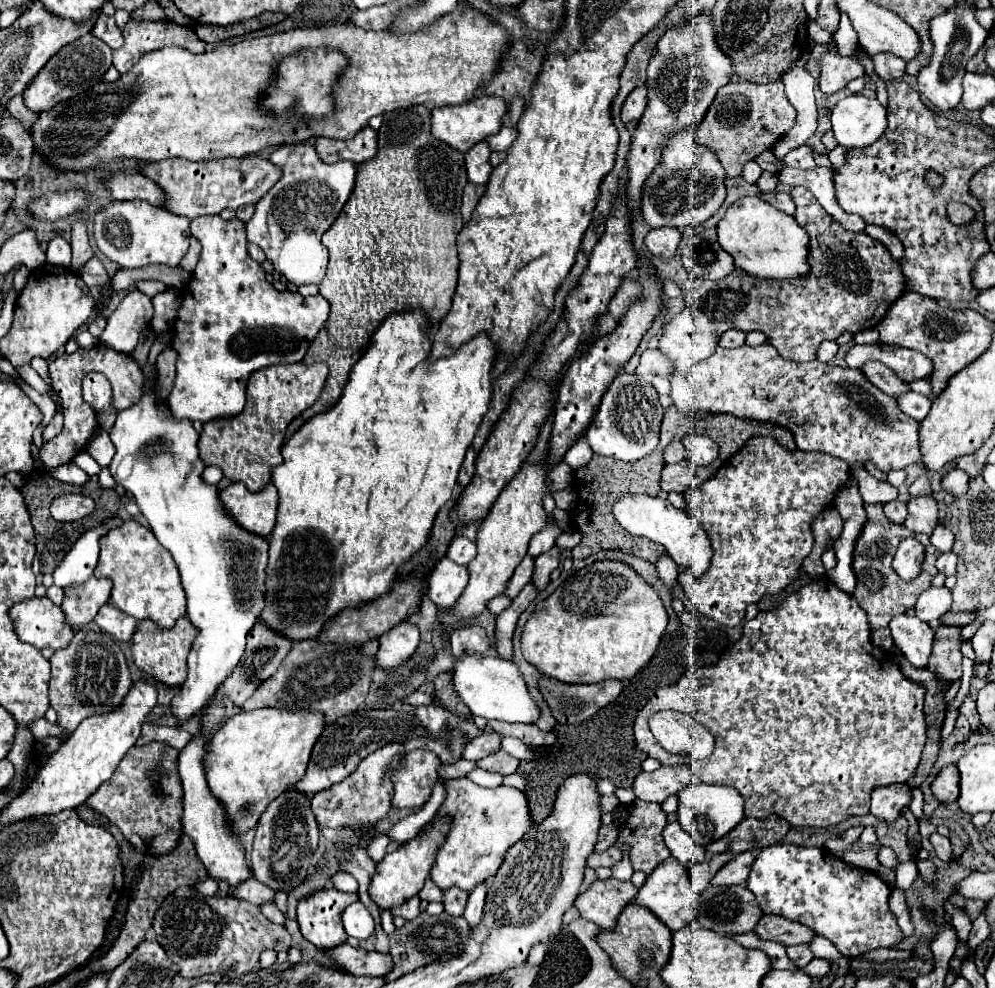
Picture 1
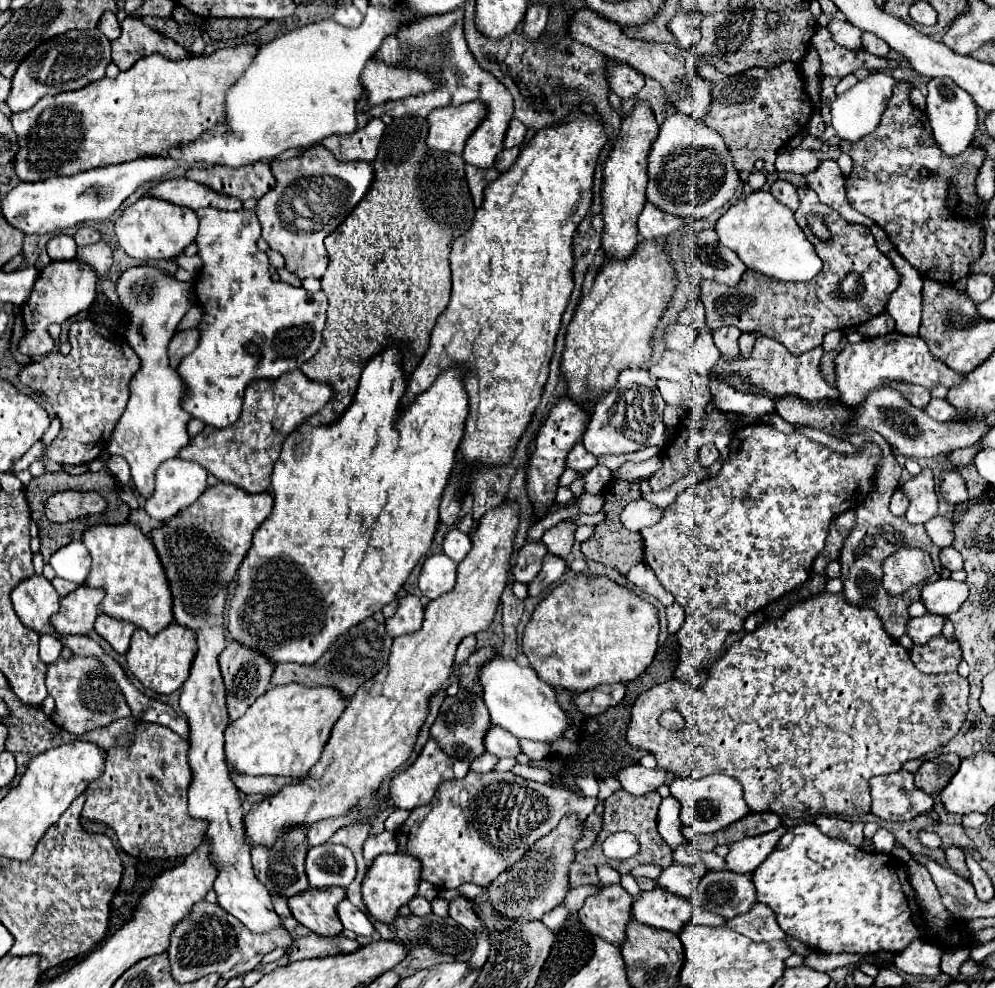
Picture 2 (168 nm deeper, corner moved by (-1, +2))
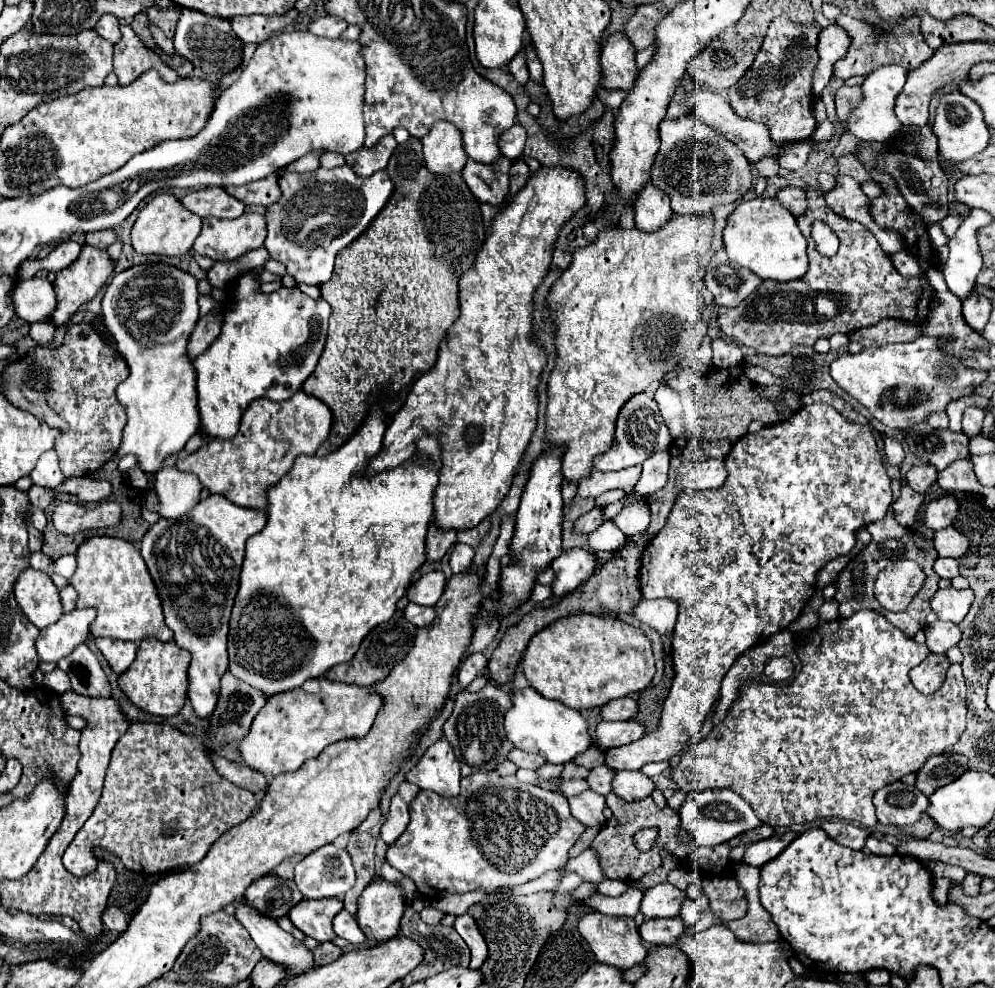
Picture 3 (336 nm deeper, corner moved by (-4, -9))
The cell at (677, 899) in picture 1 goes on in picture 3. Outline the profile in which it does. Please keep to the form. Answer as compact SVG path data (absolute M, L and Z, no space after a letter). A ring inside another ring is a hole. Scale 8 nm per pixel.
M645 919L639 933L647 945L677 945L677 939L685 931L685 921L675 919Z

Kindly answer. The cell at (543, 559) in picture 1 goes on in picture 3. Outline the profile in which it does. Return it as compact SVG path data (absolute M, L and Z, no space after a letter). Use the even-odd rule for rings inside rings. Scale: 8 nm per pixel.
M595 507L595 509L591 509L591 511L585 513L585 515L581 515L581 517L575 521L573 533L577 533L577 535L589 535L589 533L595 531L601 523L603 523L603 519L601 519L601 509Z

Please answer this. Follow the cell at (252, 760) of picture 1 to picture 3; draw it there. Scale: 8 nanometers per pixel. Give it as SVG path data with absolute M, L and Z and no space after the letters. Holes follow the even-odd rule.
M321 677L309 679L295 691L271 695L253 719L251 729L241 739L237 751L241 753L243 763L259 773L273 775L297 771L307 759L315 759L327 745L367 735L379 709L381 701L371 689L331 683L325 677L323 681Z

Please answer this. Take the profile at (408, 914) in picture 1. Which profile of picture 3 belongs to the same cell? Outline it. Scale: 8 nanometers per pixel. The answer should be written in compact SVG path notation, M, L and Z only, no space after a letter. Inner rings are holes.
M425 907L419 915L421 915L421 919L423 919L427 925L437 925L437 923L443 919L445 913L441 913L441 911L435 909L435 907Z

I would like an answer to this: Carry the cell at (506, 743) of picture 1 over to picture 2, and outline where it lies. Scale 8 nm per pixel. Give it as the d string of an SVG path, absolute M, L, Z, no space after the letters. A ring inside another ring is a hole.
M520 740L522 744L522 752L528 754L532 760L542 760L548 756L550 752L550 746L548 744L542 744L542 742L532 742L532 740Z

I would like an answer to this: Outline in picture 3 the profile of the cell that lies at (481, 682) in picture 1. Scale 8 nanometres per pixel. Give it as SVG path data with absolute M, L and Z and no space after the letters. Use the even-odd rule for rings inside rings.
M533 687L525 689L513 689L511 691L513 705L505 711L505 733L507 739L527 753L537 753L547 759L547 763L567 763L575 755L583 753L587 747L591 747L591 739L587 733L587 721L583 715L575 709L565 707L561 701L547 699L541 693L537 693Z

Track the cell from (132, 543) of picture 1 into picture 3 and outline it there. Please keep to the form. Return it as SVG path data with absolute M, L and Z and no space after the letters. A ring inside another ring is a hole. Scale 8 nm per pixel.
M91 537L77 551L77 571L71 585L79 593L77 607L97 607L97 619L91 623L93 637L111 637L125 641L143 641L155 637L173 639L165 625L161 599L141 557L139 545L117 537Z

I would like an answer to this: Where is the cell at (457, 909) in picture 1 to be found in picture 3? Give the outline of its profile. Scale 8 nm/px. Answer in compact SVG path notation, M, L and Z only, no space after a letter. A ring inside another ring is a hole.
M459 915L455 919L453 927L471 949L471 965L469 967L479 969L483 965L483 961L487 959L487 943L485 943L483 935L479 933L475 921L471 919L471 915Z

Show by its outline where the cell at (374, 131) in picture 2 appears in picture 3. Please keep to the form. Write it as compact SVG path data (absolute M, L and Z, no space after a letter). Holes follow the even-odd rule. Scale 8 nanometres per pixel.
M385 135L383 139L379 139L377 145L373 147L361 147L359 149L359 163L351 165L353 171L361 177L369 177L381 169L387 167L387 161L395 149L395 139L393 135Z

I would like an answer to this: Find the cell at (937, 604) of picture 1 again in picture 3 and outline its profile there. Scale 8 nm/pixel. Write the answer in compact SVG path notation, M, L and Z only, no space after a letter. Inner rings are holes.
M939 589L931 599L931 609L941 621L961 623L965 615L969 613L973 603L973 591L971 589Z

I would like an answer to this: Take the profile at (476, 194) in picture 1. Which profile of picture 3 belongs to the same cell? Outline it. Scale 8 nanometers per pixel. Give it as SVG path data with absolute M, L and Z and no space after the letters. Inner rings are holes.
M501 157L491 165L469 159L461 173L467 187L481 203L501 205L509 195L509 167L511 161L507 157Z

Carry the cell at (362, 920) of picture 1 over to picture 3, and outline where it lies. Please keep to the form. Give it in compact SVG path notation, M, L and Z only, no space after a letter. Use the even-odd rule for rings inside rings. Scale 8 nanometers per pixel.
M345 909L335 915L335 919L333 919L333 929L335 929L335 933L337 933L339 937L347 939L347 941L353 943L353 945L363 945L363 943L367 943L367 937L365 937L365 933L361 931L359 923L355 921L355 917L347 915Z

